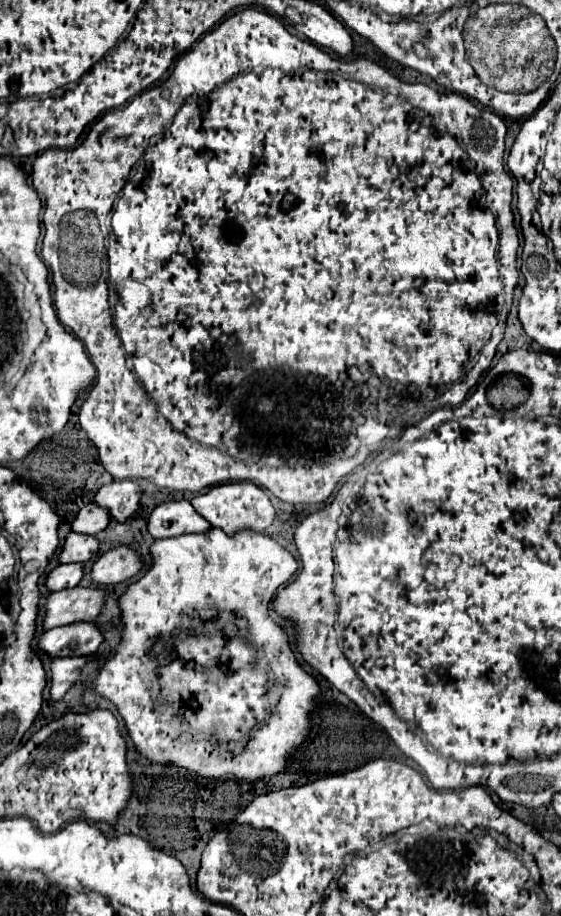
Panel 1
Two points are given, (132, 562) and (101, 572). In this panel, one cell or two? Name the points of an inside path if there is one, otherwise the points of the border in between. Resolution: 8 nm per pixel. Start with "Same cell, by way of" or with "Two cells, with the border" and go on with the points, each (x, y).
Same cell, by way of (116, 567)

